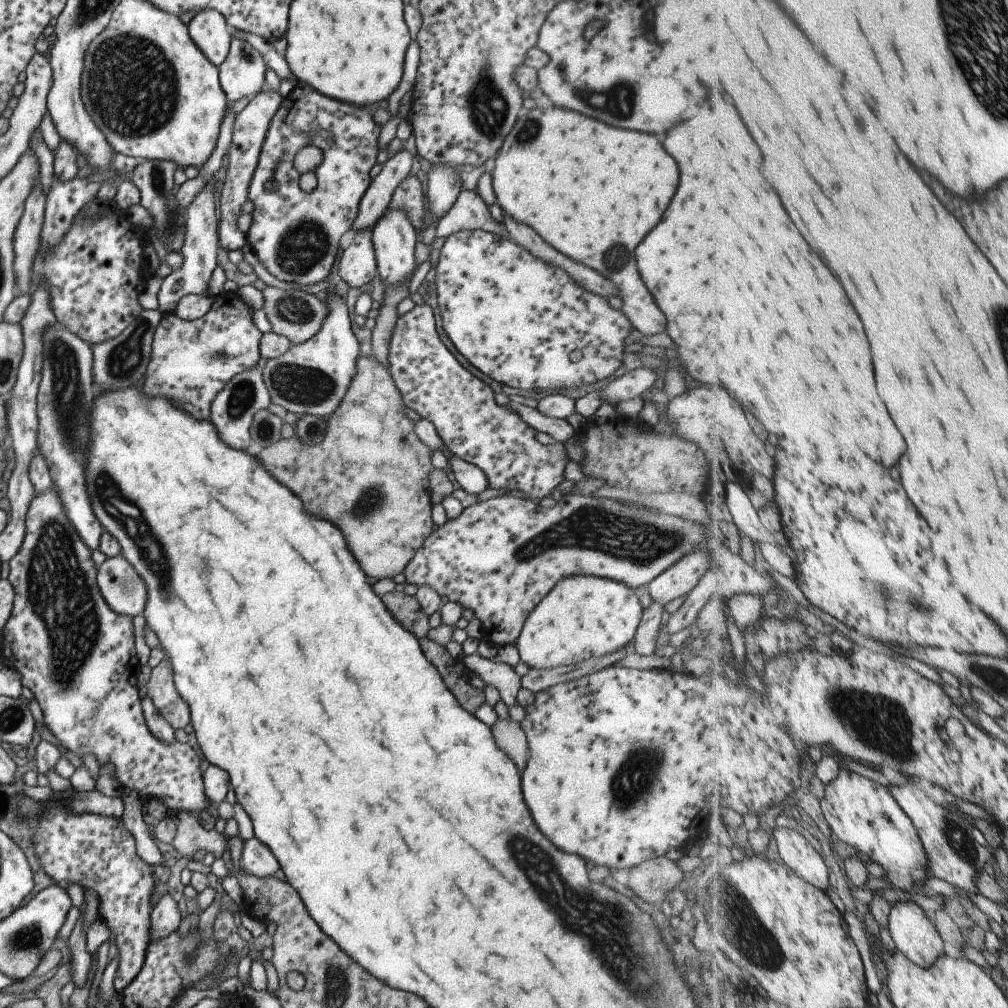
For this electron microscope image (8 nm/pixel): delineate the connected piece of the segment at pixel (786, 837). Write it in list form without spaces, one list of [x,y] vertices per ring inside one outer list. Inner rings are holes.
[[[778,827],[775,832],[779,854],[785,863],[804,880],[827,892],[829,889],[828,866],[816,846],[796,830]]]

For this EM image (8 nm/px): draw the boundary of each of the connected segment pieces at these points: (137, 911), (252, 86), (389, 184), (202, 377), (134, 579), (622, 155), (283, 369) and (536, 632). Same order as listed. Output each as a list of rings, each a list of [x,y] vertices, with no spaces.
[[[74,793],[68,798],[54,795],[46,800],[48,806],[44,814],[40,816],[38,824],[31,826],[28,831],[32,849],[36,852],[40,860],[42,872],[46,872],[56,886],[68,890],[72,884],[79,884],[81,888],[93,889],[99,898],[98,918],[110,928],[114,934],[116,946],[120,951],[120,964],[114,976],[113,984],[115,991],[121,991],[130,984],[140,974],[144,966],[145,948],[150,940],[149,932],[151,927],[150,917],[154,908],[151,903],[151,896],[156,889],[152,864],[142,860],[136,852],[136,841],[133,835],[126,829],[122,818],[116,816],[107,816],[105,814],[72,814],[60,806],[60,802],[66,802],[74,796]]]
[[[232,39],[226,60],[219,66],[219,80],[228,101],[253,98],[265,87],[267,64],[262,54],[242,40]]]
[[[401,150],[383,162],[384,166],[382,166],[380,174],[372,180],[370,188],[367,188],[362,196],[358,216],[356,216],[350,230],[356,234],[358,230],[373,228],[387,210],[396,188],[408,176],[412,168],[412,161],[412,154]]]
[[[232,291],[212,297],[212,308],[196,320],[182,320],[172,312],[163,315],[153,336],[152,358],[145,374],[146,392],[164,392],[188,412],[208,418],[218,392],[240,372],[260,362],[263,333],[254,326],[254,309]]]
[[[122,554],[107,558],[97,567],[97,584],[116,614],[135,617],[143,612],[148,598],[146,584]]]
[[[556,106],[536,107],[516,119],[516,124],[495,156],[491,177],[497,203],[503,212],[520,224],[530,226],[566,256],[572,256],[575,261],[606,276],[612,284],[618,284],[618,296],[624,302],[619,310],[626,314],[636,330],[644,336],[664,333],[666,316],[662,316],[662,310],[640,278],[634,262],[636,246],[662,220],[662,214],[678,186],[676,162],[662,148],[656,136],[612,128],[594,118]]]
[[[331,287],[323,301],[326,304],[326,318],[320,332],[306,342],[291,345],[282,356],[269,359],[262,370],[262,380],[268,388],[271,402],[286,408],[287,412],[327,418],[340,406],[356,376],[360,346],[350,327],[346,300]]]
[[[588,574],[568,576],[528,614],[515,645],[521,661],[533,669],[568,666],[588,658],[610,656],[635,638],[642,612],[634,590],[622,582]]]

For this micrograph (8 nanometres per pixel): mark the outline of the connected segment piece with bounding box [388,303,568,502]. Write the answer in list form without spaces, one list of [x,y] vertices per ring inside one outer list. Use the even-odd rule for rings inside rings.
[[[426,303],[416,304],[412,310],[397,318],[388,346],[388,364],[389,372],[394,378],[396,388],[402,394],[406,407],[414,410],[420,418],[434,424],[451,454],[480,468],[490,482],[489,488],[518,490],[539,502],[544,496],[551,495],[564,480],[564,470],[568,464],[564,443],[554,440],[548,445],[541,444],[536,440],[536,430],[520,418],[520,414],[513,410],[512,405],[504,408],[496,402],[492,388],[472,375],[446,349],[436,331],[434,312]]]

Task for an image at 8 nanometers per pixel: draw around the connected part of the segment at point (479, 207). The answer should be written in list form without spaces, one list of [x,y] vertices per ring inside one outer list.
[[[462,190],[458,193],[454,206],[434,226],[430,238],[427,240],[428,245],[432,249],[435,239],[464,230],[484,230],[484,232],[500,234],[500,236],[510,239],[510,232],[505,224],[495,220],[488,212],[488,205],[475,191]]]

